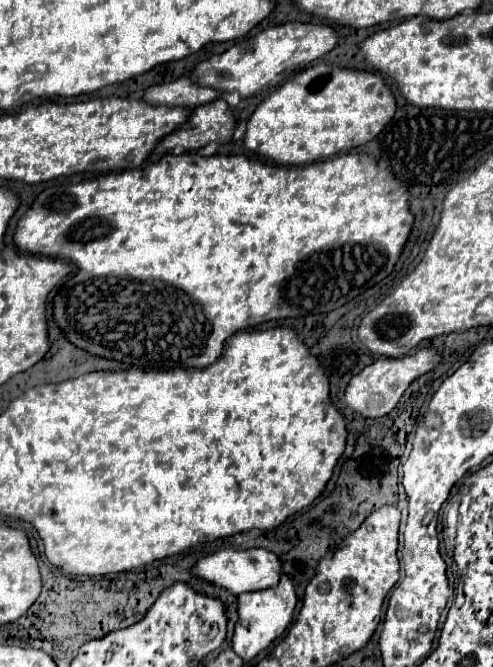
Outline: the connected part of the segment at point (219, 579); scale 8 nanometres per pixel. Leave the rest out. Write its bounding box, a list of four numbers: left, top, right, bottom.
[191,548,281,596]

